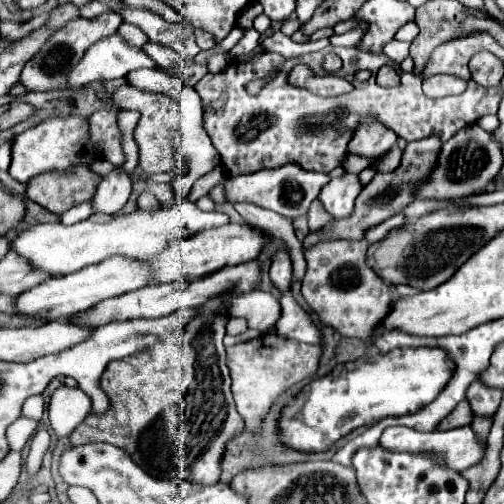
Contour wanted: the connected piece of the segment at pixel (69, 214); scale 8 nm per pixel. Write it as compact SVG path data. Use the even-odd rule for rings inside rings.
M83 202L83 204L73 206L71 210L67 210L67 212L61 216L61 222L63 222L63 224L75 224L75 222L87 220L91 214L93 214L91 202Z

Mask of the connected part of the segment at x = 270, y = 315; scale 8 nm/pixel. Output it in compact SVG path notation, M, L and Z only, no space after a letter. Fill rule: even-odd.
M247 292L239 298L231 300L229 316L233 318L245 318L249 322L249 328L255 328L259 332L265 332L271 328L281 314L279 300L269 292Z

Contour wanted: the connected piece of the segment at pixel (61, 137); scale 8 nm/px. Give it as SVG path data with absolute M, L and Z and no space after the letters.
M55 116L49 120L43 120L41 124L25 130L23 134L15 136L11 142L11 166L9 166L9 174L17 180L17 182L29 182L31 178L39 176L39 174L47 174L47 172L65 172L67 168L73 168L77 164L85 164L91 166L95 160L101 160L101 146L93 144L89 140L89 120L83 116Z

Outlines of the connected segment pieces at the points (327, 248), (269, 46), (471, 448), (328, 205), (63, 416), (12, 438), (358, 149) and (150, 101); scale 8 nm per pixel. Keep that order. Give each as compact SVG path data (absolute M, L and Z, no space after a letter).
M323 240L315 244L313 248L305 250L305 260L307 260L307 274L303 278L303 288L301 294L307 300L309 308L319 314L319 320L331 328L335 328L341 336L351 336L351 338L367 338L371 330L383 320L383 316L389 312L391 306L391 294L389 286L373 274L371 268L365 264L365 254L367 254L367 240Z
M275 32L271 36L267 36L261 44L267 52L277 52L285 58L297 58L297 56L303 56L307 52L315 52L315 50L321 50L325 46L329 46L329 40L323 38L323 40L317 40L317 42L305 42L305 44L297 44L293 42L289 36L285 36L283 32Z
M401 426L401 430L385 430L379 438L379 446L383 446L385 450L395 450L395 452L427 452L431 456L435 454L441 454L443 456L443 462L445 466L451 466L451 470L465 470L473 464L477 464L481 458L483 458L483 452L487 448L487 444L479 442L475 436L473 436L473 430L469 426L463 426L463 428L455 428L455 430L447 430L447 432L439 432L439 430L433 430L433 432L415 432L411 428L405 428Z
M347 174L343 178L333 178L329 184L323 186L319 194L319 202L323 210L327 210L333 220L339 220L352 213L355 199L362 187L355 174Z
M62 386L51 396L48 406L50 425L58 437L68 437L90 410L91 400L81 389Z
M17 418L9 428L7 428L7 442L11 446L11 450L21 450L25 446L25 442L29 440L29 436L33 434L33 430L37 428L35 420L29 418Z
M365 118L363 124L355 130L355 136L351 138L349 152L363 158L379 158L383 156L393 144L397 142L397 134L385 128L383 124L375 122L373 118Z
M123 84L111 94L111 102L115 106L119 106L121 110L141 112L135 142L139 146L139 166L145 174L173 172L173 170L181 168L179 160L175 158L179 140L181 140L179 104L169 94L161 94L161 92L155 94L155 92L139 90L131 84Z

